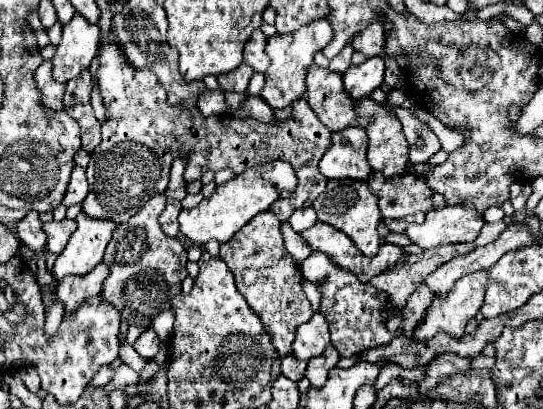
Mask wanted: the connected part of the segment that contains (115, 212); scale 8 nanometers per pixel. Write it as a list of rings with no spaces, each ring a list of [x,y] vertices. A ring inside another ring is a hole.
[[[112,31],[108,39],[100,37],[98,89],[110,119],[102,125],[102,143],[90,153],[90,163],[86,167],[90,193],[82,209],[90,217],[126,223],[148,199],[166,191],[170,165],[178,155],[188,155],[188,183],[200,179],[204,171],[232,169],[238,175],[248,167],[276,159],[292,163],[298,187],[290,197],[279,198],[278,203],[272,205],[272,213],[281,222],[288,221],[296,211],[292,207],[308,207],[324,191],[328,179],[318,171],[318,163],[326,147],[330,147],[332,133],[318,123],[306,99],[294,101],[292,119],[276,125],[264,125],[256,119],[234,119],[230,115],[226,115],[226,123],[222,123],[224,117],[206,119],[196,107],[190,111],[184,107],[170,107],[158,77],[152,71],[136,71],[130,67],[116,43],[118,39],[114,39]]]

